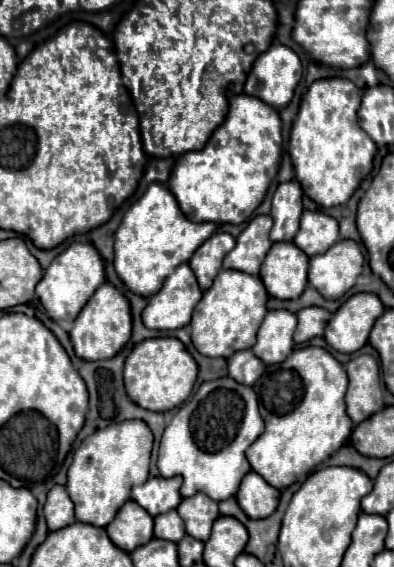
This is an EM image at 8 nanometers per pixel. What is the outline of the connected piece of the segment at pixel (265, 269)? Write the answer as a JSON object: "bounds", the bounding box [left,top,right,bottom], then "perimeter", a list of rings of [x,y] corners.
{"bounds":[260,243,308,299],"perimeter":[[[274,243],[262,263],[260,279],[276,299],[296,299],[308,285],[308,255],[294,243]]]}

